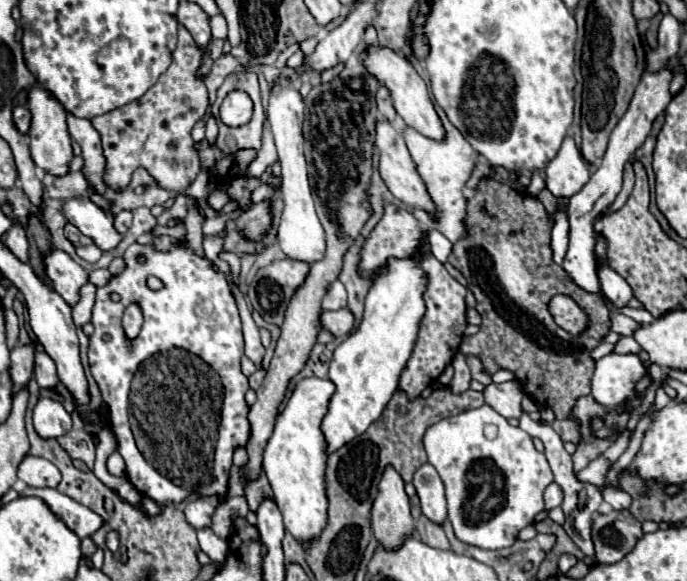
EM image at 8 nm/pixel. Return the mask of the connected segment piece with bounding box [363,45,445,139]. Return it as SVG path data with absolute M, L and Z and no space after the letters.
M371 45L365 49L363 65L383 87L389 89L395 111L403 117L403 121L409 127L413 127L415 131L419 131L421 135L425 135L429 139L443 139L445 131L443 131L441 119L439 119L431 99L429 99L429 93L425 89L425 81L417 75L417 71L411 67L411 63L403 55L399 55L393 49L387 49L383 45Z

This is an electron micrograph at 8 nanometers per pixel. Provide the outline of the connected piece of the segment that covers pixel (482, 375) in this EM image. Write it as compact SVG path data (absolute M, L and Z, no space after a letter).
M470 356L467 358L467 363L471 370L471 377L487 386L492 382L492 377L488 375L483 367L481 360L477 357Z

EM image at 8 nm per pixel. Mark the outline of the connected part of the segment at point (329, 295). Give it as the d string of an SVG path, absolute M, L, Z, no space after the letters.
M333 281L327 287L327 293L323 297L323 309L341 309L347 305L347 291L339 281Z

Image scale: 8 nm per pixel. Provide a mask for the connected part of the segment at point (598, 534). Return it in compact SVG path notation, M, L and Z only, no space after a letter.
M611 511L607 515L595 515L593 527L591 527L591 537L595 545L595 559L599 563L617 563L621 561L637 543L637 539L643 535L641 523L629 513L629 511Z

